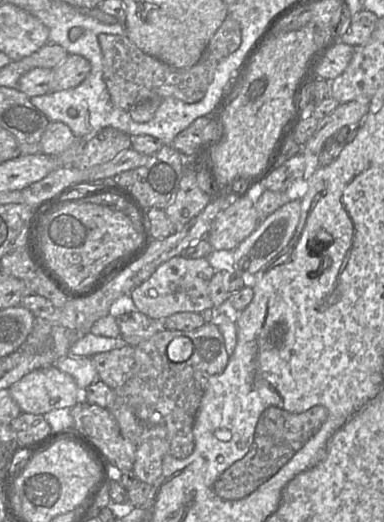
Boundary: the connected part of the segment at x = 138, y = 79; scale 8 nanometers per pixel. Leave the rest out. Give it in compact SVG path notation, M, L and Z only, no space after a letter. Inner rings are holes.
M227 16L208 42L199 61L190 68L178 69L141 51L126 34L100 34L98 42L103 54L103 79L111 101L124 111L150 97L173 97L186 103L196 103L204 97L218 64L240 47L241 40L239 23Z

